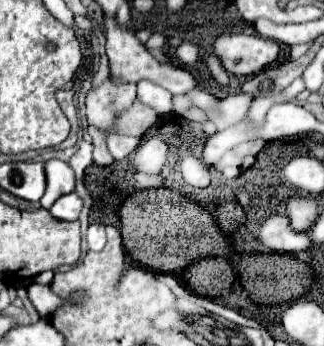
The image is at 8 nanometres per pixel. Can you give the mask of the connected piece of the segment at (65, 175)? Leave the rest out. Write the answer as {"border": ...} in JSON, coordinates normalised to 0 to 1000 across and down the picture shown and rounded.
{"border":[[[194,462],[139,468],[139,509],[145,509],[145,549],[127,572],[133,601],[157,601],[182,566],[231,549],[231,503],[219,480]]]}

